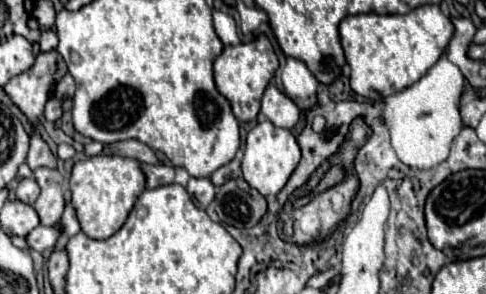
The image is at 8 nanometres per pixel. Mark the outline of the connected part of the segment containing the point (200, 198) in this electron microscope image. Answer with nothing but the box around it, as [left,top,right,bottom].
[187,177,215,209]

